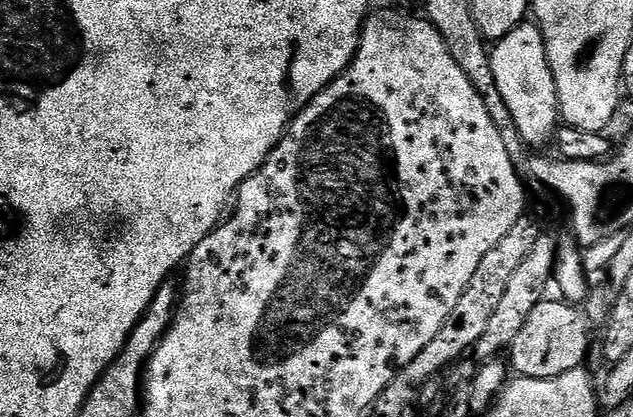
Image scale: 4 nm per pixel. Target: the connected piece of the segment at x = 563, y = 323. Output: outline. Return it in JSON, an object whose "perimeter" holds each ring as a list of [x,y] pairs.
{"perimeter":[[[597,292],[590,293],[583,309],[580,305],[570,305],[565,300],[558,301],[540,302],[532,310],[527,324],[523,324],[519,336],[515,336],[515,344],[509,346],[507,362],[514,375],[547,380],[586,365],[591,345],[589,318],[598,324],[604,323],[610,317],[610,303],[608,301],[605,303],[604,296]]]}

